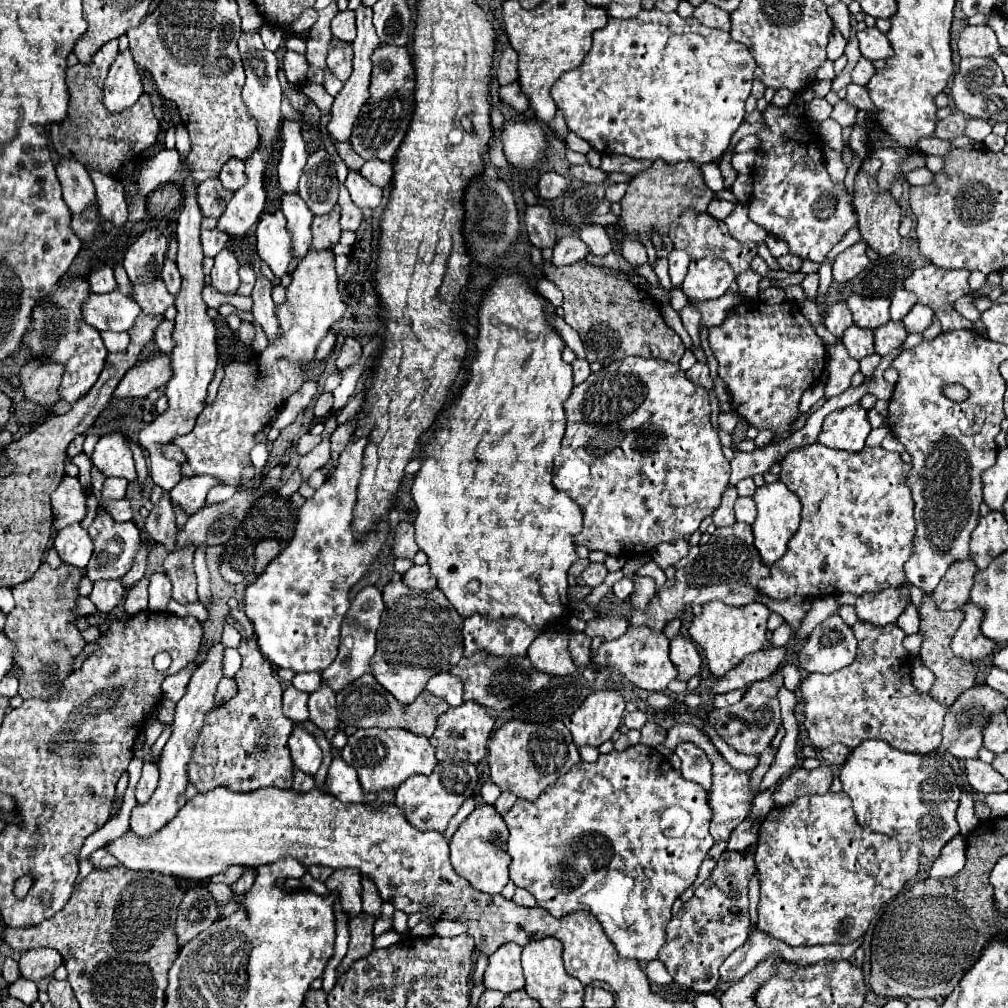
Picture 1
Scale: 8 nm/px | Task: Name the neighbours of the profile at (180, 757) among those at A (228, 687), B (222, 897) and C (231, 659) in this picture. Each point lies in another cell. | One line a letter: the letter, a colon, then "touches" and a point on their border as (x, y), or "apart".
A: touches (216, 691)
B: apart
C: touches (221, 662)

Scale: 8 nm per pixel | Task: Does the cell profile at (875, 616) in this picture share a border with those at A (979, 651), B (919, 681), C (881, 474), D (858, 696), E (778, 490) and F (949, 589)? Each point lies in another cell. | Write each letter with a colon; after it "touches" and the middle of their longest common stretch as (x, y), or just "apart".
A: apart
B: apart
C: touches (880, 590)
D: touches (876, 625)
E: apart
F: apart

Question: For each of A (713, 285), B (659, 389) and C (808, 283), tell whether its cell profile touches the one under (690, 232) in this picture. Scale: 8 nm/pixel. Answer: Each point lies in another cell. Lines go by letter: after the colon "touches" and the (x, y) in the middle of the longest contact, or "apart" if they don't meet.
A: touches (719, 259)
B: apart
C: apart

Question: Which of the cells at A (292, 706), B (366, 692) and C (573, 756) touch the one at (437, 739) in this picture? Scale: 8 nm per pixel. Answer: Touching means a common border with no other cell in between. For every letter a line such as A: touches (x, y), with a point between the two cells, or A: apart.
A: apart
B: touches (436, 722)
C: touches (488, 743)

